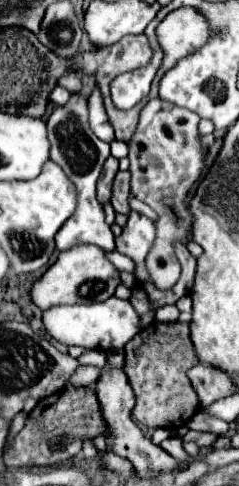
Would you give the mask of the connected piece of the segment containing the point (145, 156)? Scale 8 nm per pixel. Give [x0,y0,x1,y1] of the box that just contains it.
[128,99,204,289]

